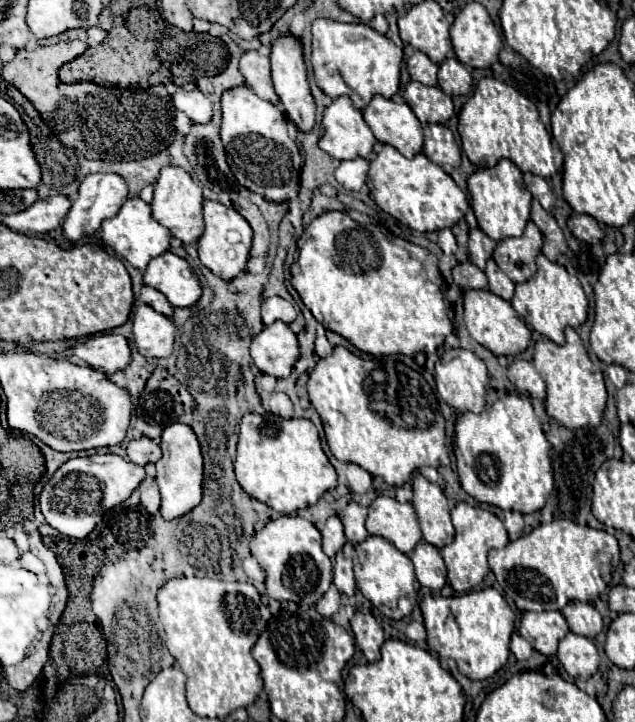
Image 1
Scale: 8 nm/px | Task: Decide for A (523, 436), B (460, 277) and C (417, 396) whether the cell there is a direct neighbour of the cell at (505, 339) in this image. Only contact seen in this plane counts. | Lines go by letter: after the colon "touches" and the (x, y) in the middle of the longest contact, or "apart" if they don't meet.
A: apart
B: touches (475, 288)
C: apart

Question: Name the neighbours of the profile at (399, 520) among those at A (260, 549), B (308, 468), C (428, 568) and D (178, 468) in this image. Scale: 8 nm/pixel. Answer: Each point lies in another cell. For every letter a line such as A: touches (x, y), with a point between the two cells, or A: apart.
A: apart
B: apart
C: touches (414, 546)
D: apart

